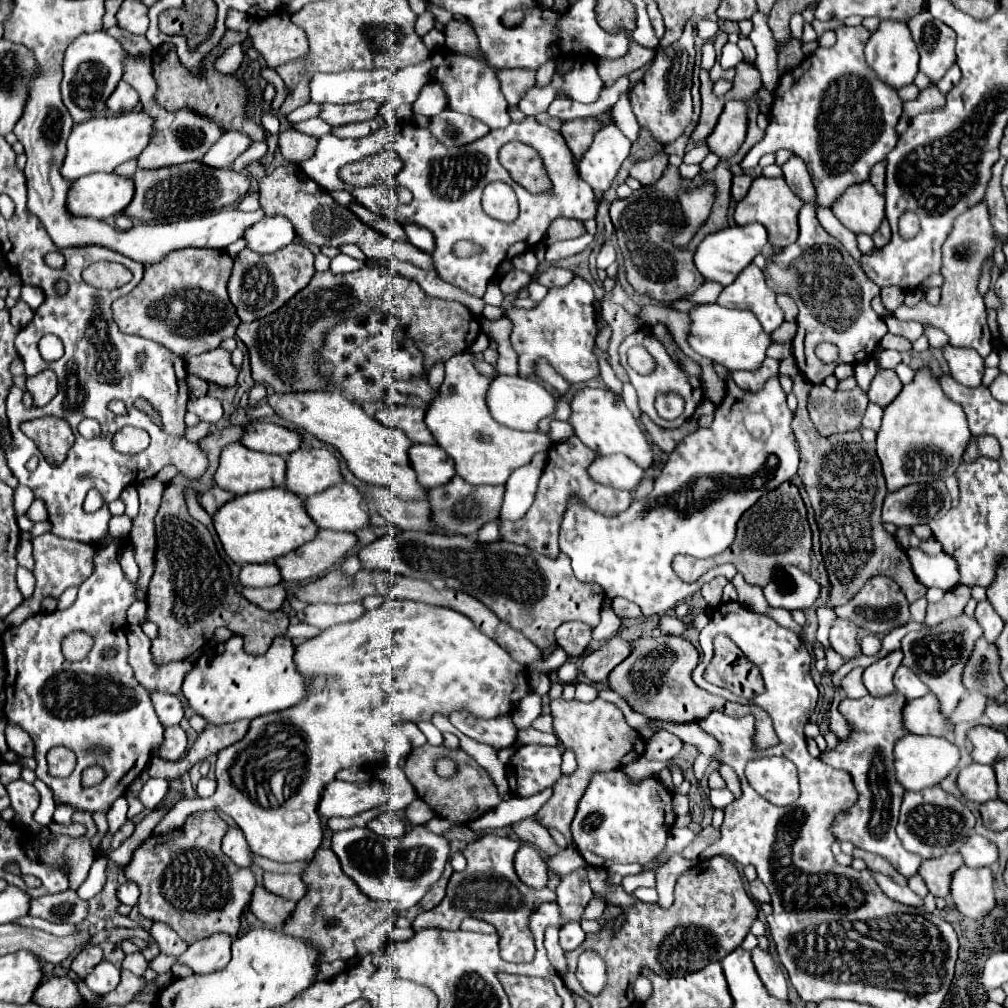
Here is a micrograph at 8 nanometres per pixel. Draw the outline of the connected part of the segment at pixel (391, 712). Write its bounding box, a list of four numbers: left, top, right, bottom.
[152,600,530,862]

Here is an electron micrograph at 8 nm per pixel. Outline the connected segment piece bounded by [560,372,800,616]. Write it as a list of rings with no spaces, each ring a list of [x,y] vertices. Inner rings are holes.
[[[728,372],[728,380],[726,380],[726,398],[724,398],[722,404],[716,408],[716,418],[714,418],[712,426],[710,426],[710,428],[698,428],[694,434],[688,434],[682,442],[678,442],[674,454],[670,452],[668,462],[664,464],[660,476],[656,478],[654,490],[652,490],[652,494],[650,494],[648,498],[644,498],[644,500],[640,500],[640,502],[634,500],[632,506],[630,506],[626,512],[622,512],[620,516],[616,516],[616,518],[604,518],[604,514],[592,512],[592,508],[588,508],[578,496],[570,496],[568,506],[566,506],[566,512],[564,512],[562,528],[560,528],[560,550],[562,550],[564,554],[570,556],[570,560],[572,560],[572,570],[574,570],[576,578],[582,580],[582,582],[600,584],[600,586],[604,588],[604,592],[606,592],[608,598],[622,596],[622,598],[626,598],[626,600],[630,600],[630,602],[636,602],[636,604],[640,606],[640,610],[642,610],[644,616],[662,616],[662,614],[666,614],[668,610],[672,610],[674,606],[678,606],[678,604],[684,602],[686,598],[694,596],[694,594],[702,588],[702,584],[710,582],[714,576],[726,576],[728,580],[732,580],[734,574],[736,574],[736,568],[734,568],[732,564],[724,564],[724,566],[718,566],[718,568],[714,568],[714,570],[702,574],[702,578],[698,578],[696,582],[686,584],[686,582],[682,582],[682,580],[676,576],[676,572],[672,570],[672,560],[674,560],[674,556],[678,556],[678,554],[688,554],[688,556],[694,556],[694,558],[710,558],[710,556],[716,556],[716,554],[724,552],[724,550],[734,542],[736,522],[740,520],[740,516],[742,516],[752,504],[756,504],[756,500],[758,500],[762,494],[766,494],[766,492],[778,488],[782,482],[794,478],[794,474],[796,474],[796,470],[798,470],[798,460],[800,460],[800,458],[798,458],[798,450],[796,450],[796,446],[794,446],[794,434],[792,434],[792,426],[790,426],[790,424],[792,424],[792,412],[790,412],[790,408],[786,406],[786,392],[782,390],[778,378],[772,378],[760,392],[752,394],[752,392],[740,390],[740,388],[734,384],[734,380],[732,380],[732,376],[730,376],[730,372]]]

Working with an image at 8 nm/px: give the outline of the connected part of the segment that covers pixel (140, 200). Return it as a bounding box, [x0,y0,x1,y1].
[124,160,250,222]

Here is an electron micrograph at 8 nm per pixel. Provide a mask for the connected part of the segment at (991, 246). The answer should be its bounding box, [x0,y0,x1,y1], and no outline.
[894,202,1004,358]

